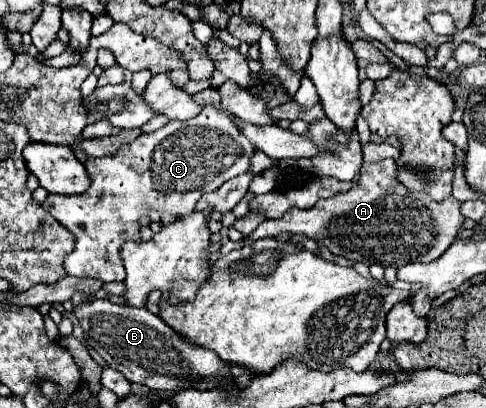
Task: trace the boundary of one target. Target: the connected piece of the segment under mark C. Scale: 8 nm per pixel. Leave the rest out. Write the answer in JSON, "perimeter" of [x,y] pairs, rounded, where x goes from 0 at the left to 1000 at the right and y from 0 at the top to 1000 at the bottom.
{"perimeter":[[[420,260],[407,284],[383,299],[346,299],[313,328],[288,328],[276,348],[255,353],[239,382],[181,382],[173,407],[189,441],[185,461],[160,478],[99,475],[86,495],[91,515],[156,583],[148,623],[132,637],[136,667],[206,691],[255,689],[249,603],[263,588],[288,588],[288,534],[305,515],[346,520],[358,534],[391,525],[416,475],[510,422],[523,373],[527,363],[502,338],[457,260]]]}

